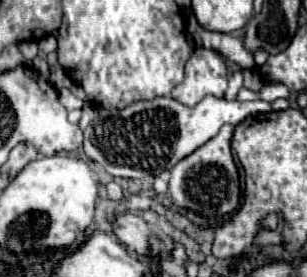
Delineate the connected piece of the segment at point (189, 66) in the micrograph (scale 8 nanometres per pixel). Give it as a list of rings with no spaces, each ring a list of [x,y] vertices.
[[[196,47],[186,63],[184,81],[174,87],[172,97],[188,107],[194,107],[206,95],[224,97],[226,83],[228,71],[222,55],[218,51]]]

